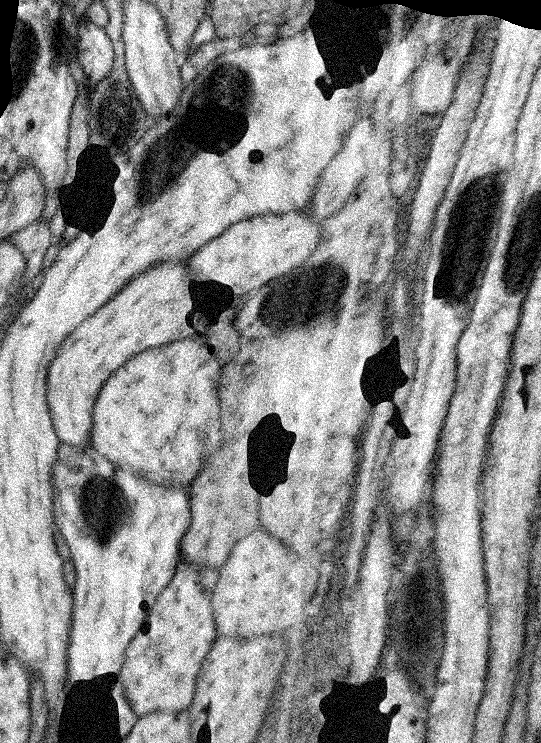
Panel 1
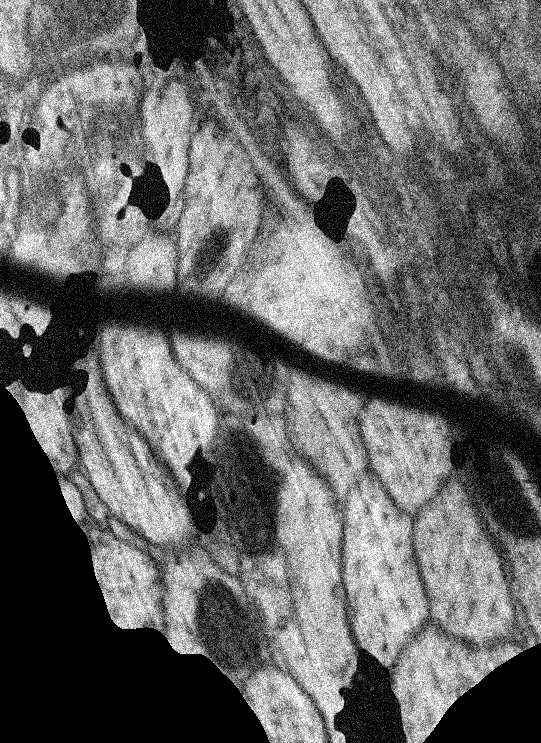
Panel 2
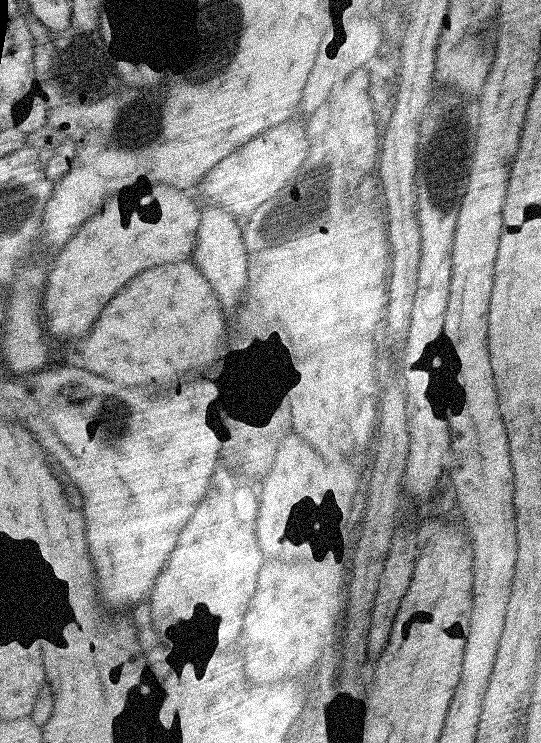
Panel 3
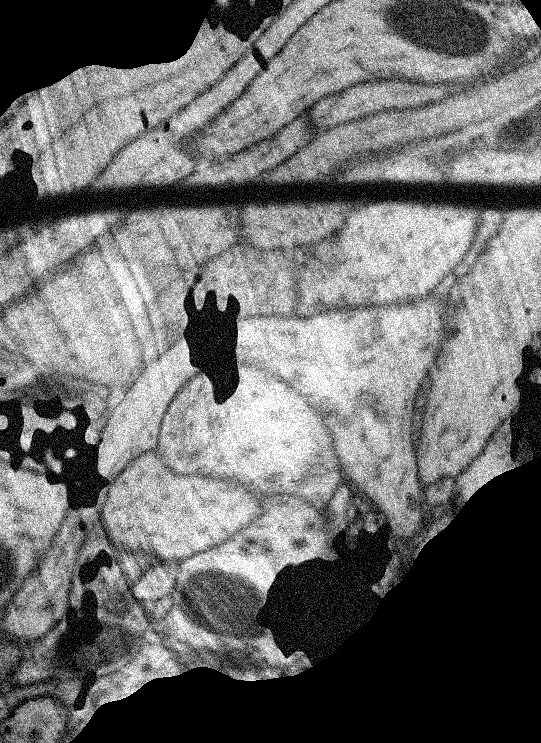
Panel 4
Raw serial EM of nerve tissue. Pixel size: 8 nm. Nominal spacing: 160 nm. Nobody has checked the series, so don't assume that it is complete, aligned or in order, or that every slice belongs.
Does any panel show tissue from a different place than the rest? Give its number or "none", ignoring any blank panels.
none

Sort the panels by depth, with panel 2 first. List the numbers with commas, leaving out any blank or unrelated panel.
2, 1, 3, 4

